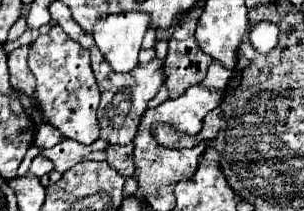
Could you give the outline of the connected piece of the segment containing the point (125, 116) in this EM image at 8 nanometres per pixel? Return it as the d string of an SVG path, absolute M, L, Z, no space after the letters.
M98 47L90 49L92 53L92 69L98 79L98 89L100 89L100 107L98 107L98 121L100 121L100 137L112 145L126 145L134 139L138 131L138 123L146 111L148 101L158 93L160 85L164 83L162 75L162 61L156 57L146 65L134 67L134 71L128 71L126 75L110 71L106 59L102 59L102 53Z

